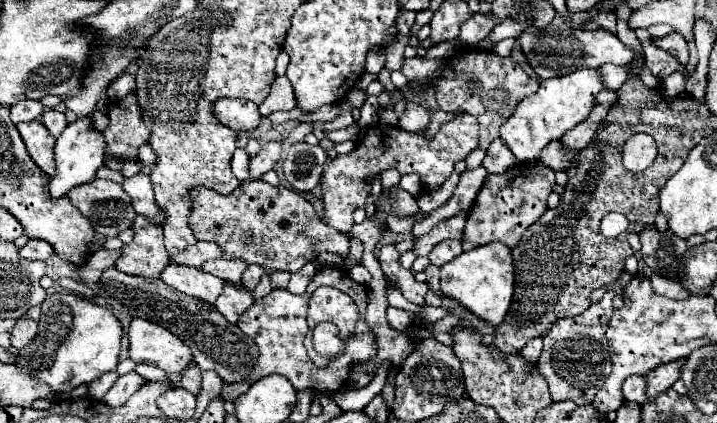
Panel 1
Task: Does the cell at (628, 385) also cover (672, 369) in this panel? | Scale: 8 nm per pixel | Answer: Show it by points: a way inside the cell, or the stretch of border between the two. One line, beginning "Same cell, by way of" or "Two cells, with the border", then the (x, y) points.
Two cells, with the border (644, 375), (644, 377), (646, 378), (646, 386), (644, 389), (646, 394), (646, 401)

